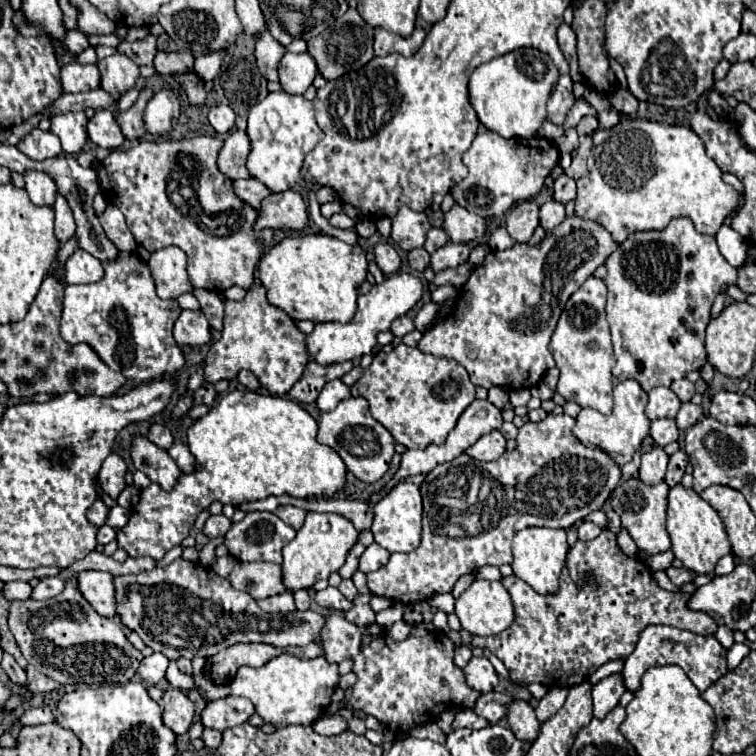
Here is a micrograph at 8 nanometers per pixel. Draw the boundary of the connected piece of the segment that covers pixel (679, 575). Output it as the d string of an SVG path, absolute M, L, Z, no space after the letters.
M667 568L667 576L669 576L669 580L673 582L673 584L677 584L677 586L683 586L683 584L689 584L689 582L693 582L693 578L695 578L695 574L691 572L691 570L687 570L687 568Z

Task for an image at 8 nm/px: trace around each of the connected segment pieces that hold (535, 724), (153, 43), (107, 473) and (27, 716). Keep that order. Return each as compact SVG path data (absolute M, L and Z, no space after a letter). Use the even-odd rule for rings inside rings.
M515 700L509 706L509 726L513 730L513 734L517 734L517 738L521 738L523 742L523 752L529 750L529 746L533 744L533 740L539 734L539 720L535 718L535 710L523 702L523 700Z
M147 34L143 40L137 40L137 42L125 42L125 40L121 40L117 50L121 54L129 56L139 66L141 64L153 64L153 58L157 54L157 38L153 34Z
M111 452L103 464L101 464L101 472L97 476L101 488L105 494L109 494L111 498L117 498L121 494L121 490L125 488L125 472L127 466L123 462L123 458L117 452Z
M31 708L21 716L23 726L35 726L35 724L49 724L55 722L55 714L51 708Z

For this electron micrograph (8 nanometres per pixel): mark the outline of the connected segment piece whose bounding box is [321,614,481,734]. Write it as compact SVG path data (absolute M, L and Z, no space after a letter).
M327 614L325 626L321 630L321 640L325 648L325 660L341 664L343 660L353 662L353 672L357 682L353 684L353 694L349 704L375 716L393 734L407 732L413 724L437 720L445 710L473 708L481 692L473 690L465 682L465 674L453 662L455 644L451 638L439 630L429 632L423 638L411 636L401 642L393 640L387 632L381 632L369 642L361 642L367 626L357 626L345 616Z

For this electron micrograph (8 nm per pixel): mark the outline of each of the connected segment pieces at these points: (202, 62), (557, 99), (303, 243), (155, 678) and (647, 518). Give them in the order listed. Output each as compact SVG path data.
M211 52L201 58L195 58L195 72L203 80L213 80L221 68L221 62L225 58L225 52Z
M565 74L565 76L559 78L555 92L551 94L551 98L547 102L547 120L551 120L557 126L563 126L565 116L567 116L569 108L573 106L573 102L575 102L573 80L571 80L569 74Z
M299 234L287 236L265 252L259 260L259 278L267 290L267 300L283 308L293 320L313 322L349 322L357 312L357 288L365 282L367 258L361 246L351 246L327 234Z
M153 652L151 656L143 658L141 666L139 666L139 676L143 678L143 682L147 684L157 684L163 676L165 676L165 670L167 670L167 656L161 654L161 652Z
M633 476L625 482L619 482L619 486L611 494L611 508L619 514L623 528L629 530L637 548L647 556L657 554L657 552L665 552L671 548L671 540L665 530L667 492L669 492L669 486L665 480L659 484L653 484L653 486L645 486L645 482L639 480L639 476Z

